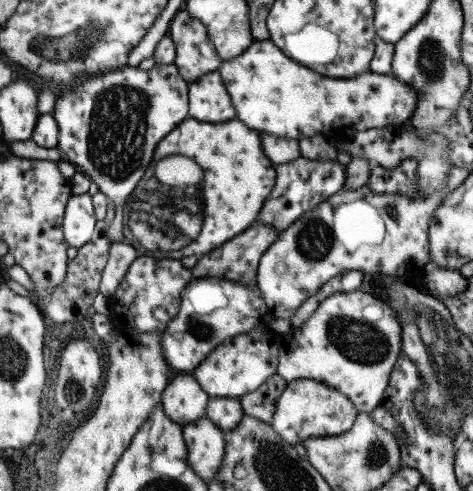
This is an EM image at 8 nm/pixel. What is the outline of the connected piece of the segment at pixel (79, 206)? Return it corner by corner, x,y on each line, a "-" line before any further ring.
88,193
71,195
62,218
62,233
68,246
82,247
92,236
94,224
92,196

